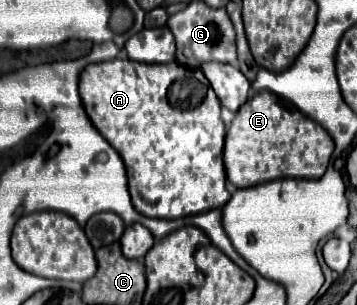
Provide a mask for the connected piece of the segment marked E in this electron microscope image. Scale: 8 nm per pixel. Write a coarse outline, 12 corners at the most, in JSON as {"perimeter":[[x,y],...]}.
{"perimeter":[[259,91],[227,129],[235,187],[319,179],[333,139]]}

